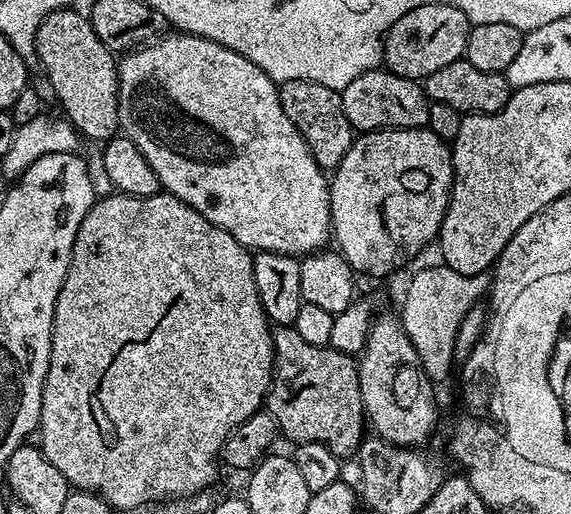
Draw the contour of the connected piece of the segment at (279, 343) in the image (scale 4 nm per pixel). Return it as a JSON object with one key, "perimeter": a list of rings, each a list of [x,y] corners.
{"perimeter":[[[291,326],[274,327],[272,334],[273,385],[269,387],[267,410],[277,424],[278,433],[293,440],[294,445],[319,442],[339,458],[352,457],[361,447],[361,441],[367,432],[365,403],[357,373],[358,361],[350,353],[340,352],[332,346],[311,346],[311,342],[306,342]]]}

